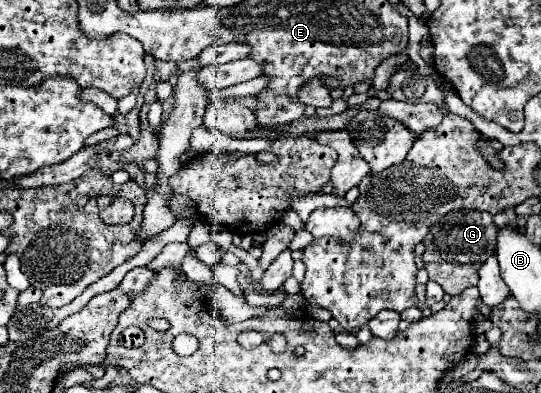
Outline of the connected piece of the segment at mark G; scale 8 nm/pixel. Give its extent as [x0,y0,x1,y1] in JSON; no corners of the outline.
[422,210,498,296]

